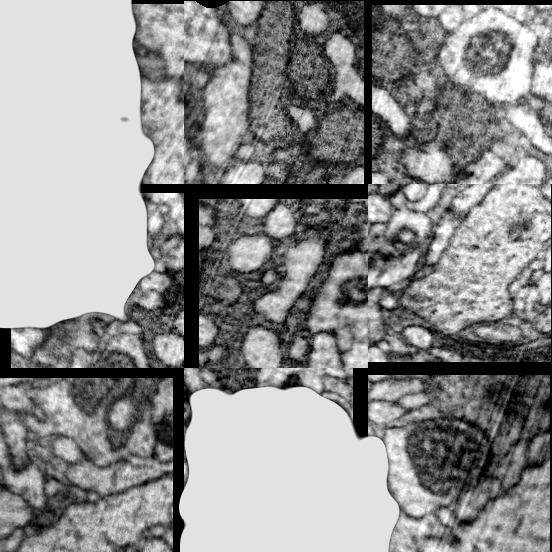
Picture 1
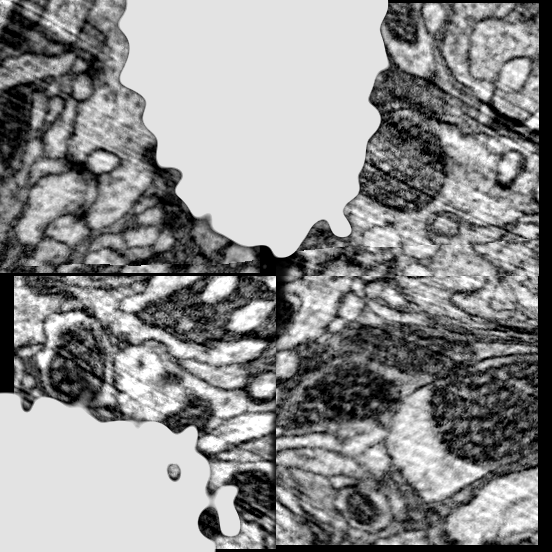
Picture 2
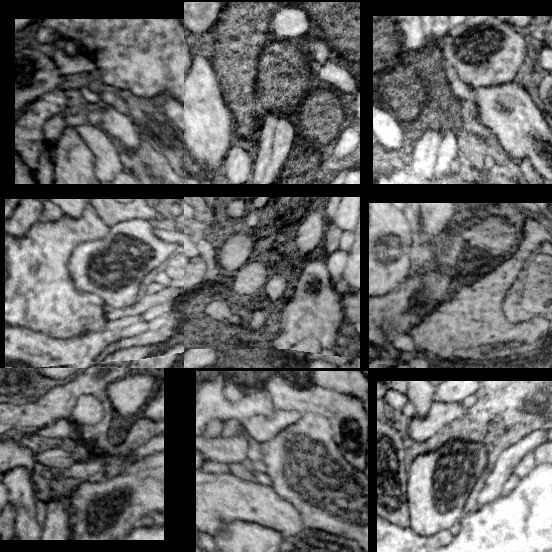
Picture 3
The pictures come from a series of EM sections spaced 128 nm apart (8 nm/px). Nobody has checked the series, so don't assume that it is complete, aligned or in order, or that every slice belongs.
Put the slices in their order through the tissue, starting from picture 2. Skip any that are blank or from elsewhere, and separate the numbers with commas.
2, 1, 3

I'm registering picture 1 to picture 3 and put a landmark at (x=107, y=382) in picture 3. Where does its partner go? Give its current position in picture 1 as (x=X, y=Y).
(x=100, y=392)

